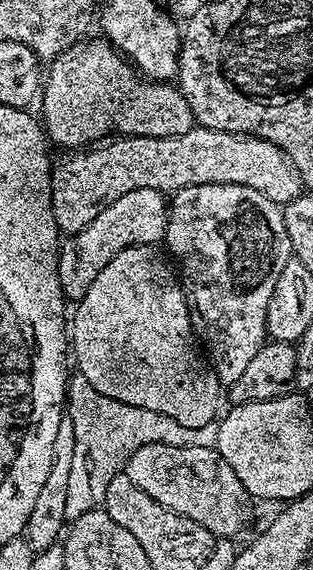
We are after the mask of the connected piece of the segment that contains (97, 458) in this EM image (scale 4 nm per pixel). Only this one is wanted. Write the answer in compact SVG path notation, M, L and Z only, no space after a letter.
M77 375L67 386L67 415L72 418L77 436L78 456L73 461L67 495L67 518L81 518L81 505L98 508L97 497L105 497L111 479L125 468L139 447L149 445L149 421L146 409L125 405L100 394L83 376Z

